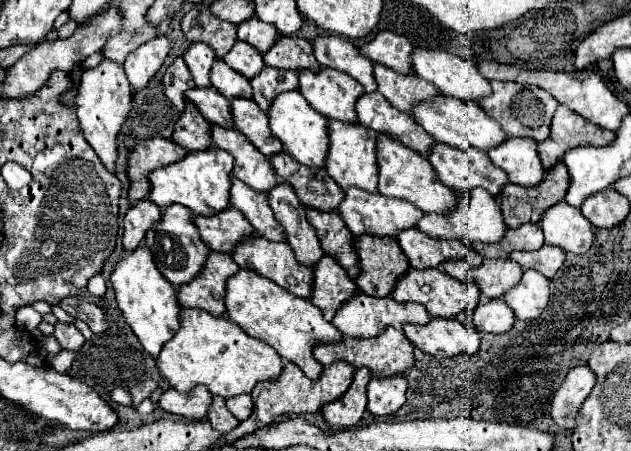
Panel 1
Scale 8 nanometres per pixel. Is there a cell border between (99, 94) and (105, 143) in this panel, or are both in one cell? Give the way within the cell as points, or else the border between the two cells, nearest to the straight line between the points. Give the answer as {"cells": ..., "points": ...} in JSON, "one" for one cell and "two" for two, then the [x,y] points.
{"cells":"one","points":[[110,138]]}

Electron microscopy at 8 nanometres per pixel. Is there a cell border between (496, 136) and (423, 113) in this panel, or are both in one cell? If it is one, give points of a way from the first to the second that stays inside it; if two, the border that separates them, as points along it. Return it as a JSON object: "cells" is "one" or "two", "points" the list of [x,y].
{"cells":"one","points":[[460,126]]}

